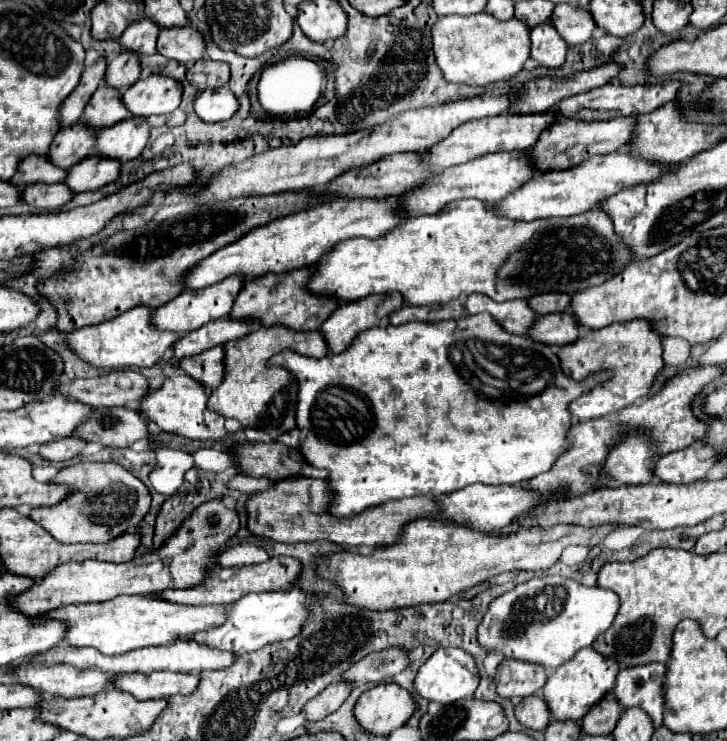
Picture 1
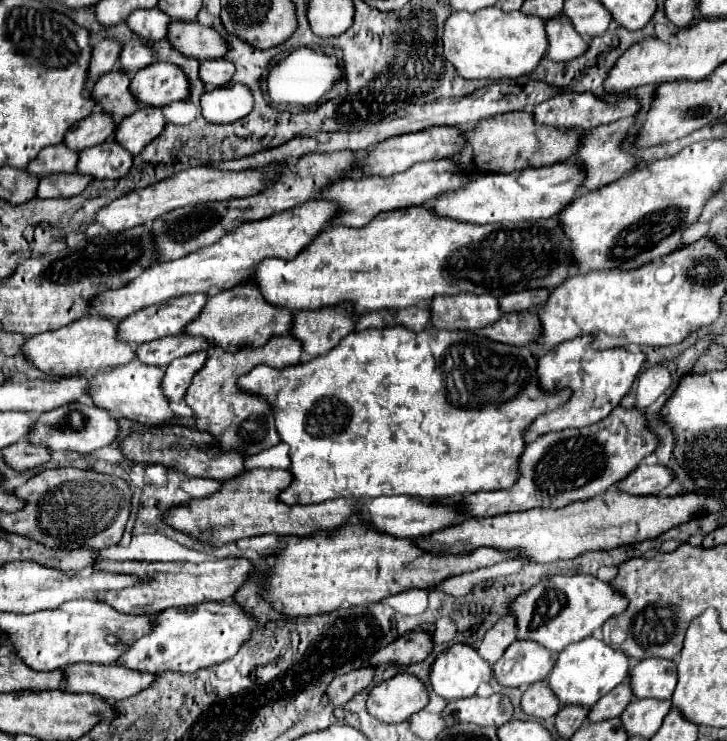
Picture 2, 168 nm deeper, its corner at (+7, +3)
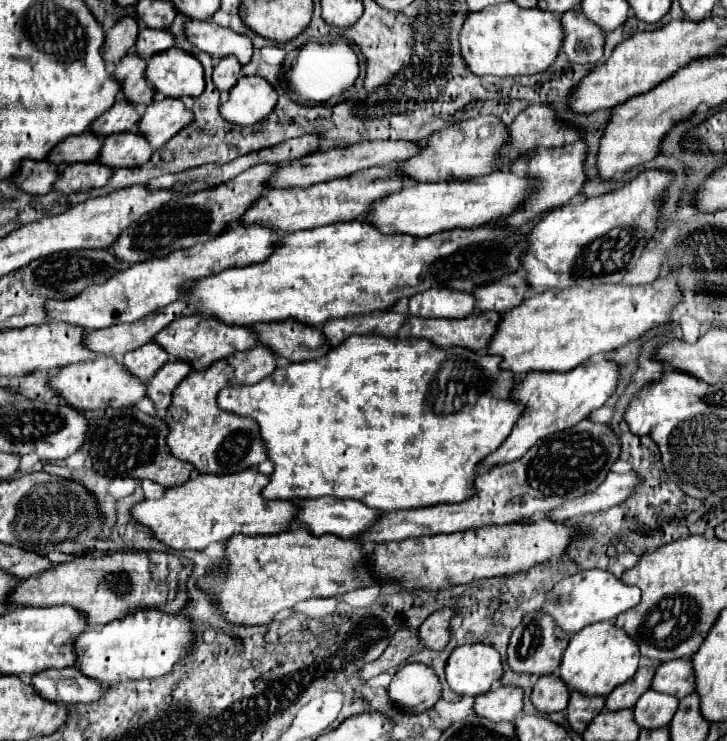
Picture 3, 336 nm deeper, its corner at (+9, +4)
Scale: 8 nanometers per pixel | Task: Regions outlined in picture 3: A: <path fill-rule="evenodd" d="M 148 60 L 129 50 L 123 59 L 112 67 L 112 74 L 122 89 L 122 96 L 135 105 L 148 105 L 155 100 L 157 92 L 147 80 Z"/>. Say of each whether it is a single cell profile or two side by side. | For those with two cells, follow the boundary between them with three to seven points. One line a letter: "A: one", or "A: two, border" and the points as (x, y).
A: one

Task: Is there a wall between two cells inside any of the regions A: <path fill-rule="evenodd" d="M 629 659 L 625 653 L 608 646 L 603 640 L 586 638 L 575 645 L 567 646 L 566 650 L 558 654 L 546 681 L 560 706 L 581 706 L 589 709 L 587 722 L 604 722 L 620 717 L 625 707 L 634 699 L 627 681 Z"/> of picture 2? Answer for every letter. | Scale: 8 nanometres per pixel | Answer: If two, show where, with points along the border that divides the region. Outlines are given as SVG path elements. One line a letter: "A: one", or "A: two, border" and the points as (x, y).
A: two, border (626, 681), (605, 693), (589, 709)

